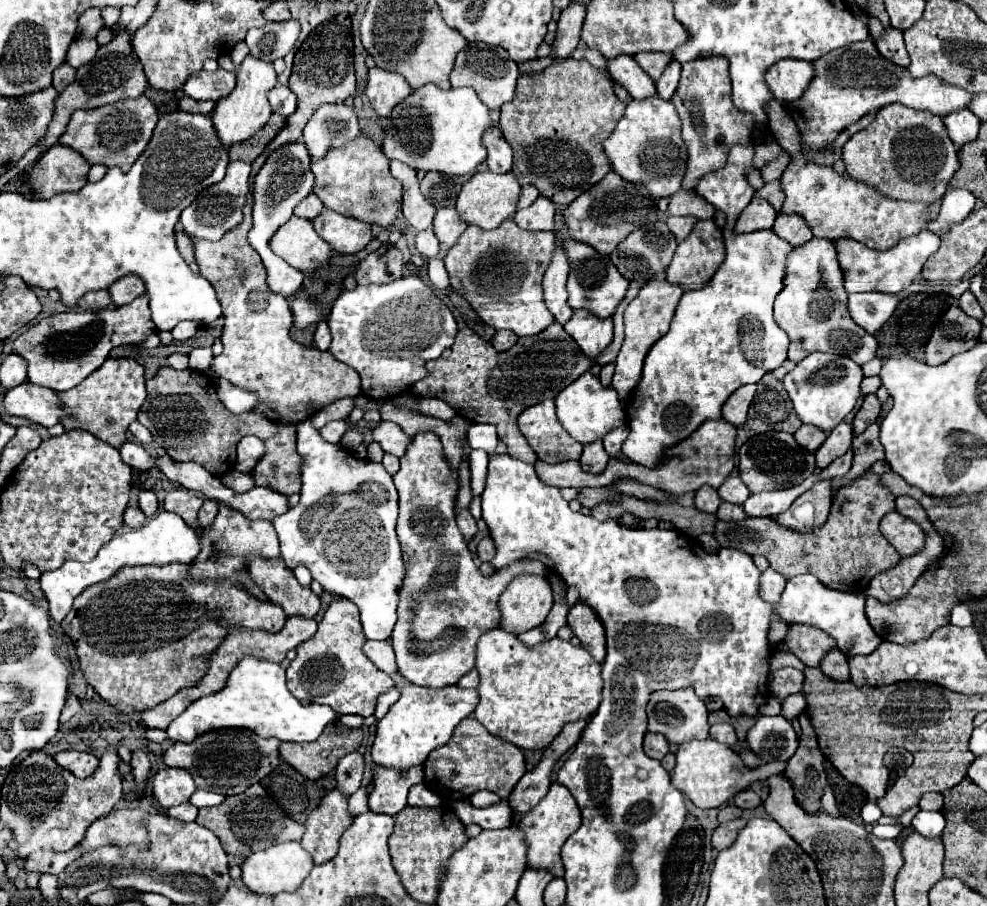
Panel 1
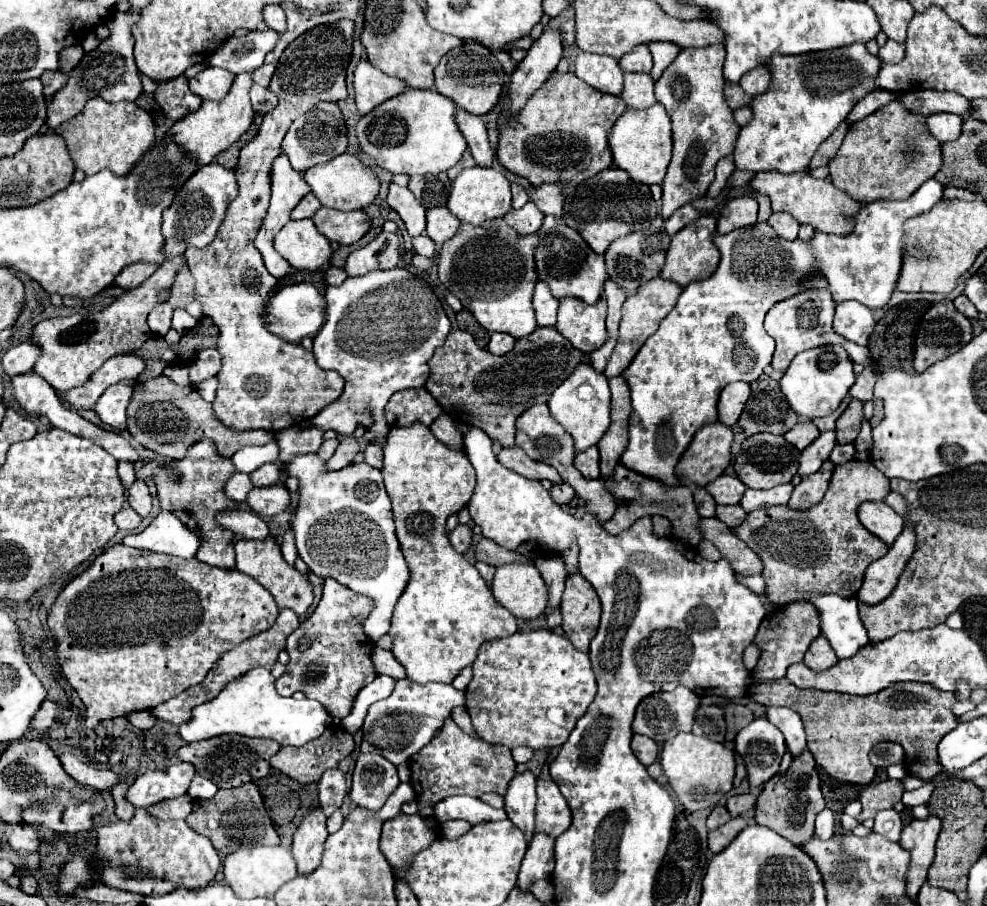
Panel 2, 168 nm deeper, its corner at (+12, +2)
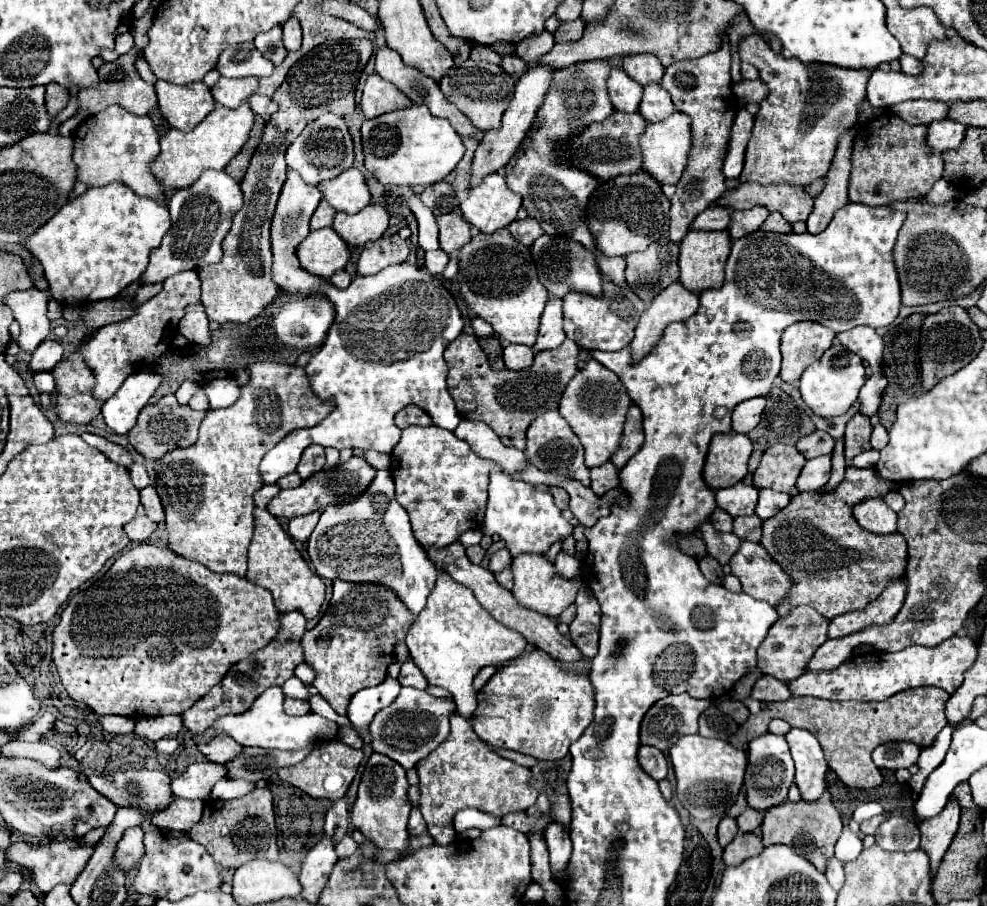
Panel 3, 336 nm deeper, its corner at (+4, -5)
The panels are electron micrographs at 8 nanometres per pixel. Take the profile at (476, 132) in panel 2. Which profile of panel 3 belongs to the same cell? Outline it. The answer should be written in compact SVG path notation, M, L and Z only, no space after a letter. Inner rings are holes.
M381 46L381 48L377 50L377 56L375 56L375 72L377 72L381 78L391 80L403 94L407 94L407 98L411 98L411 102L415 102L415 104L425 102L425 104L429 106L429 110L431 110L433 116L447 118L447 120L451 122L451 126L457 130L459 136L463 136L463 138L467 138L467 136L477 136L477 140L483 136L483 132L481 132L479 128L475 128L475 126L471 124L471 120L467 120L467 116L463 116L463 112L459 112L459 108L455 108L455 104L451 104L451 102L443 96L443 92L439 90L439 84L437 84L433 78L421 74L417 68L405 66L405 64L401 62L401 56L399 56L397 52L393 52L391 48Z

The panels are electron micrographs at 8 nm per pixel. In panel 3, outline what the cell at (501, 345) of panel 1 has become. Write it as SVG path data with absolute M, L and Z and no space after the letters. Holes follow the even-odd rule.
M507 344L503 348L503 360L509 370L525 370L531 366L535 352L523 344Z

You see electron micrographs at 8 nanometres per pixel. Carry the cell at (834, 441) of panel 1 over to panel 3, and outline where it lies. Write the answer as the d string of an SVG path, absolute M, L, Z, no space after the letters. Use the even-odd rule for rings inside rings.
M831 454L813 458L801 470L801 476L797 480L797 488L799 490L819 490L827 484L829 472L831 472Z

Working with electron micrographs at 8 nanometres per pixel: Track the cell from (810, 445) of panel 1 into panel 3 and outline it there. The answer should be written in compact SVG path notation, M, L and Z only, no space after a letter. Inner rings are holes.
M815 430L803 438L797 440L797 450L809 460L809 458L817 458L817 456L823 456L823 454L831 454L833 452L833 438L823 432L823 430Z

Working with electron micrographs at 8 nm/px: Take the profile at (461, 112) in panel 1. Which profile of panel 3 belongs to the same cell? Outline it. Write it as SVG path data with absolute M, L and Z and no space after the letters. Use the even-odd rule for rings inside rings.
M413 104L403 110L387 112L361 126L365 168L381 182L395 186L435 184L443 180L461 162L465 148L461 136L445 118L437 118L425 104Z

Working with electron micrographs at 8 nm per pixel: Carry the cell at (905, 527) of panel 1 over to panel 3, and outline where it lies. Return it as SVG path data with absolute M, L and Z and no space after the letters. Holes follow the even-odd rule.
M879 498L859 502L853 508L855 520L873 534L895 534L897 532L897 514Z

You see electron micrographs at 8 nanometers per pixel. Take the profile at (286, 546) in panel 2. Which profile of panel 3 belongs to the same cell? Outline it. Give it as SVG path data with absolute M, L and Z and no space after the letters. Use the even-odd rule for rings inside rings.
M309 512L303 516L297 516L293 520L289 520L289 534L293 540L297 542L307 542L315 524L319 520L319 512Z

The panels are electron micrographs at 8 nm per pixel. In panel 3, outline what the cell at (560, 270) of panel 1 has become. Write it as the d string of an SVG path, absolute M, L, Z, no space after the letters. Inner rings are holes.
M549 298L545 312L541 316L541 326L539 326L539 336L533 346L535 352L557 348L565 340L565 330L563 330L563 304L559 298Z

